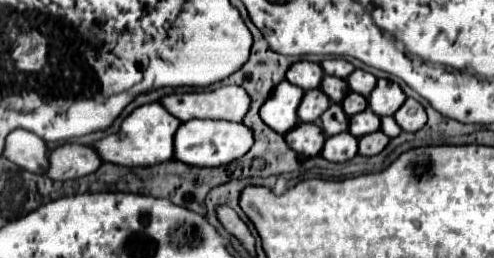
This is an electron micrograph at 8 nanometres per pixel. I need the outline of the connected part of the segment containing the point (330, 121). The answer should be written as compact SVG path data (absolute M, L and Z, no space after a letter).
M332 103L330 109L320 117L322 119L322 129L328 137L338 135L342 131L348 131L348 115L342 111L340 105Z

